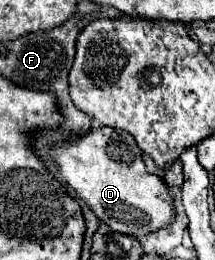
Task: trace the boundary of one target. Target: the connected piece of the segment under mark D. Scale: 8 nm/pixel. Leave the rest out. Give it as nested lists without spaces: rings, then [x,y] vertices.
[[[111,127],[91,129],[87,135],[73,139],[73,141],[65,141],[53,149],[53,161],[57,163],[59,173],[67,181],[67,187],[71,191],[77,191],[77,199],[85,201],[91,207],[91,211],[103,223],[107,223],[113,231],[125,233],[125,235],[135,235],[135,237],[143,237],[157,229],[163,229],[163,227],[171,225],[175,219],[173,197],[169,193],[167,183],[159,175],[153,175],[147,171],[141,155],[143,155],[141,149],[137,147],[137,143],[133,141],[133,137],[129,133],[111,129]]]

